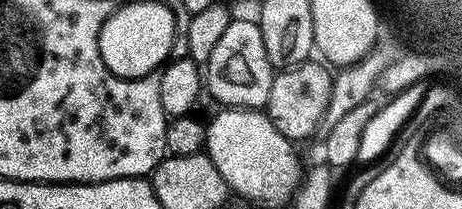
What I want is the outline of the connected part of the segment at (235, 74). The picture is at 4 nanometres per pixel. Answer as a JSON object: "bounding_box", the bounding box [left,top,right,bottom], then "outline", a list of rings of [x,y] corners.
{"bounding_box":[204,17,276,109],"outline":[[[234,17],[204,65],[204,87],[223,108],[262,109],[269,104],[275,74],[276,68],[268,61],[268,49],[264,49],[264,37],[257,22],[253,18]]]}

